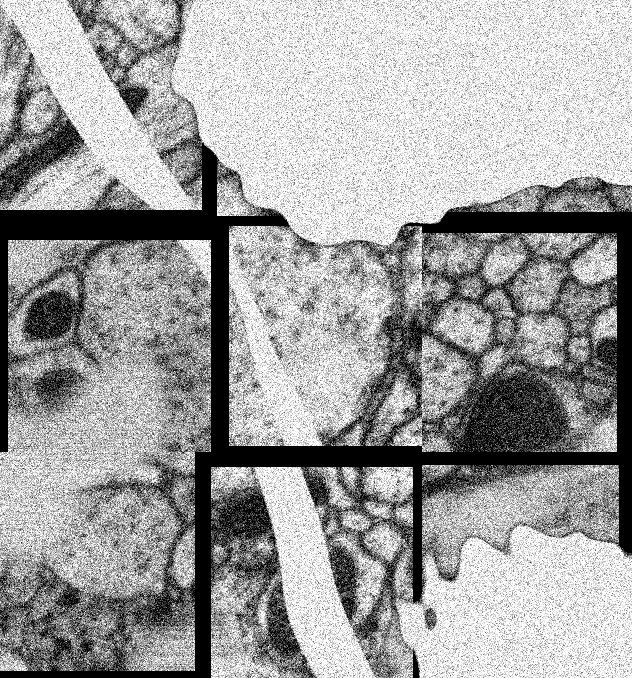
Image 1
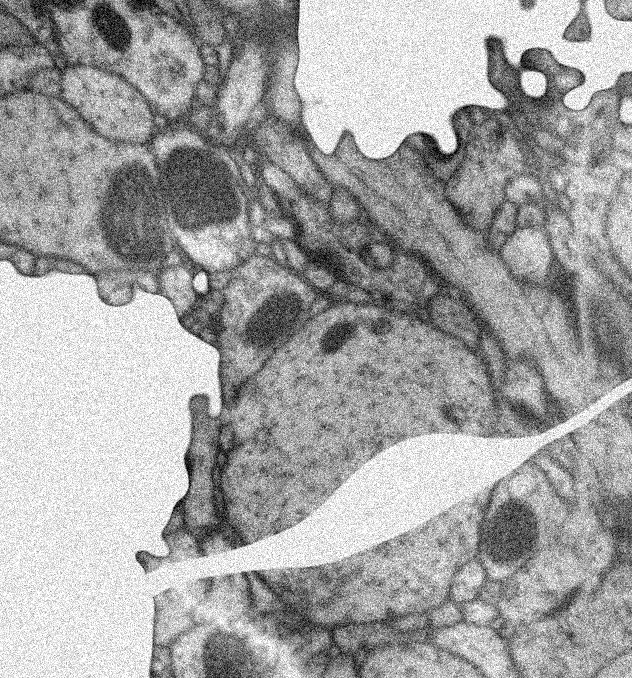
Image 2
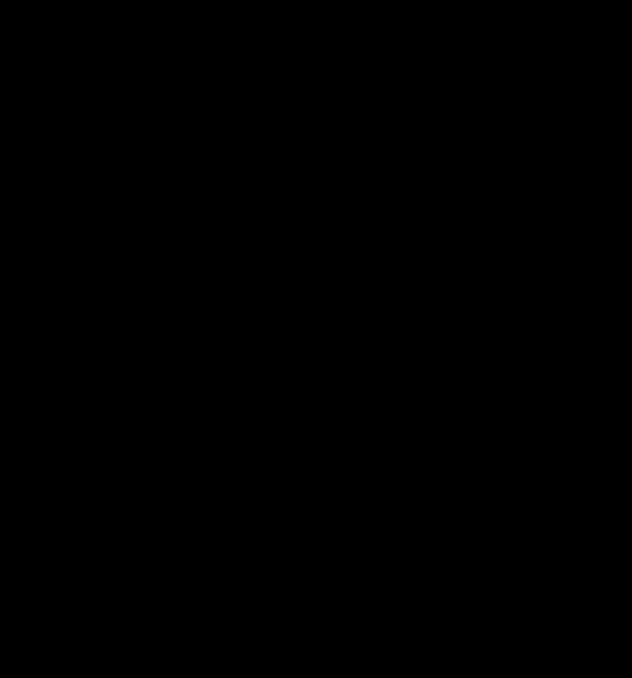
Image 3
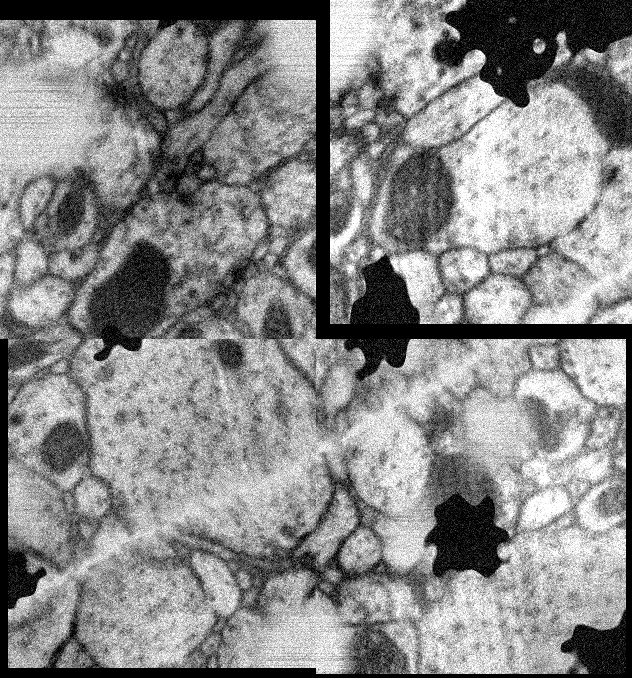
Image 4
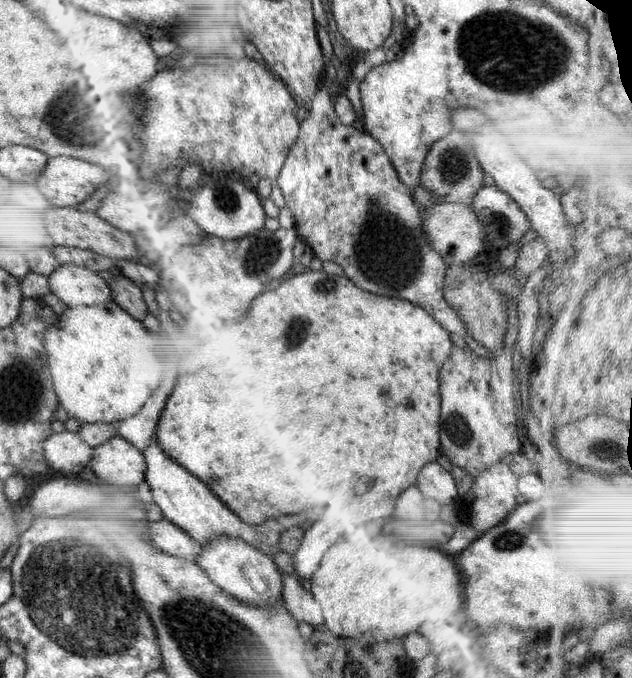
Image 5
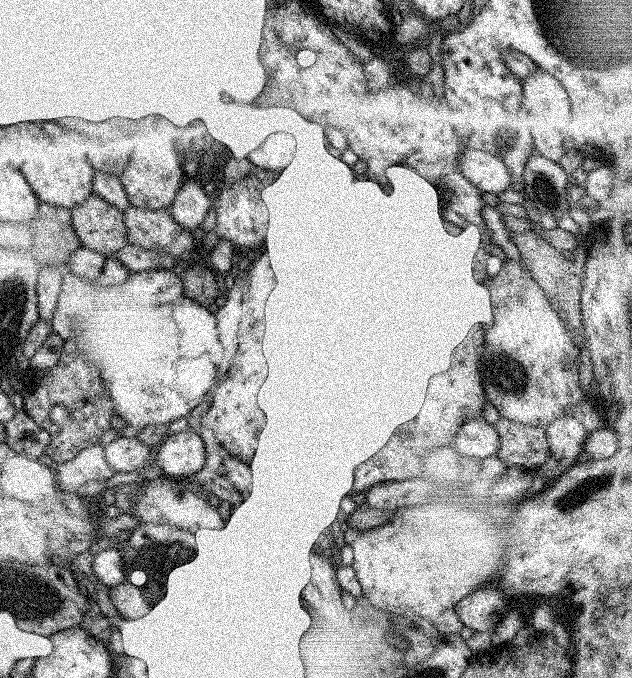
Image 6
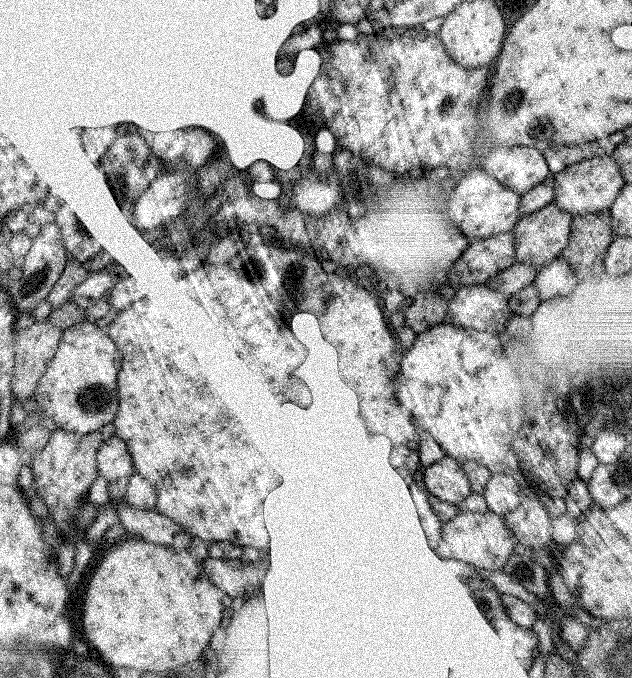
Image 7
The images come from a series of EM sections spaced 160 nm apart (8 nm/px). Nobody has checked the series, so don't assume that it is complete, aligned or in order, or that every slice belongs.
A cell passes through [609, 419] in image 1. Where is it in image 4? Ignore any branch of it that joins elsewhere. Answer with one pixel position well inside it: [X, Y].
[543, 508]

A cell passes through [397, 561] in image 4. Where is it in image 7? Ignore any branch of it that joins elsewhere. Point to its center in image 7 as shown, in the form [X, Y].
[504, 493]

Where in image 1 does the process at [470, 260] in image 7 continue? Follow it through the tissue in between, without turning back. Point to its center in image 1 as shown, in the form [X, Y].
[450, 254]

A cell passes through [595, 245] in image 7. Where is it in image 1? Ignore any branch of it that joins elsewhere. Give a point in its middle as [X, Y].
[579, 304]

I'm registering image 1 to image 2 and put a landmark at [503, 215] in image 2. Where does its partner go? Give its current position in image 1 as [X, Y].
[130, 60]

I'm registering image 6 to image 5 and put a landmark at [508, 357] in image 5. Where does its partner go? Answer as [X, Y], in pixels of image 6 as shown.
[566, 286]

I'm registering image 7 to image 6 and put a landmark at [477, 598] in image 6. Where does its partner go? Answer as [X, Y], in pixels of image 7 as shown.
[93, 657]

